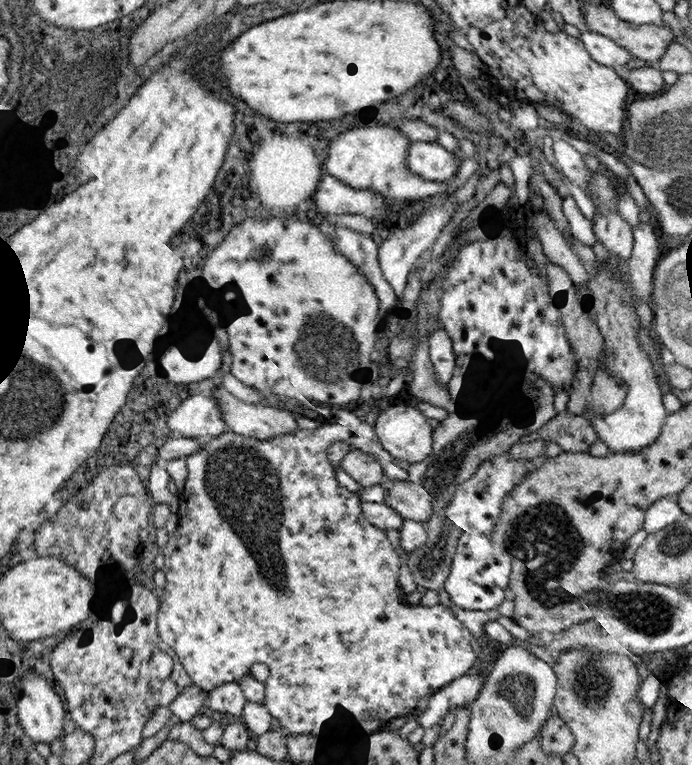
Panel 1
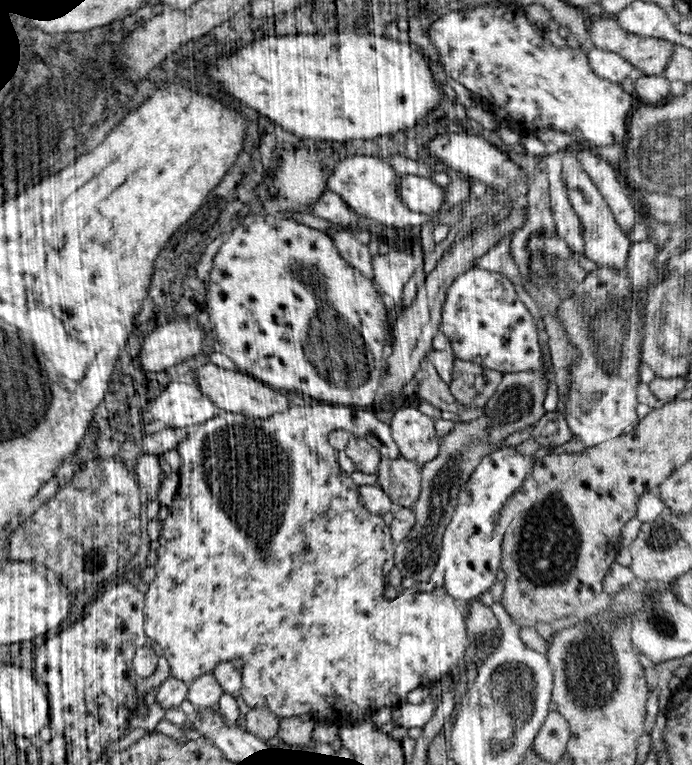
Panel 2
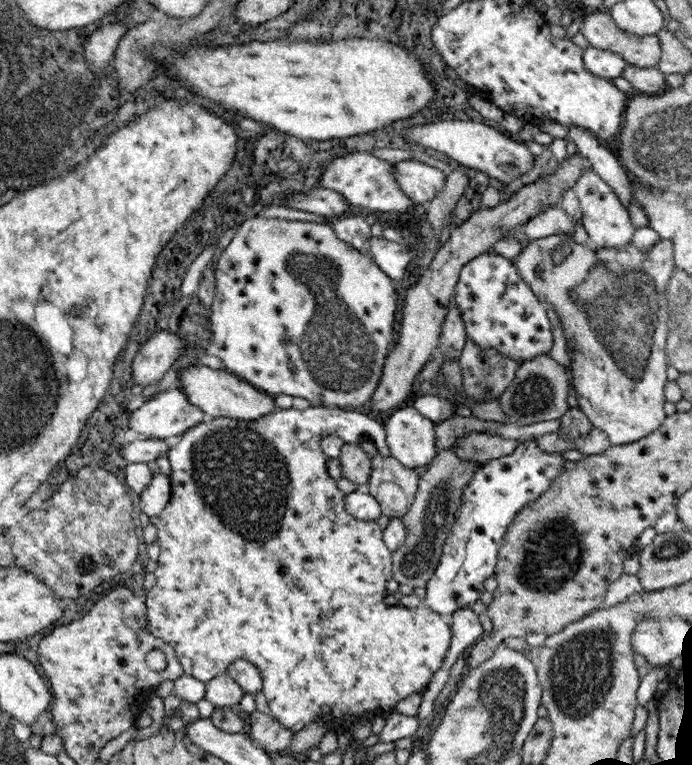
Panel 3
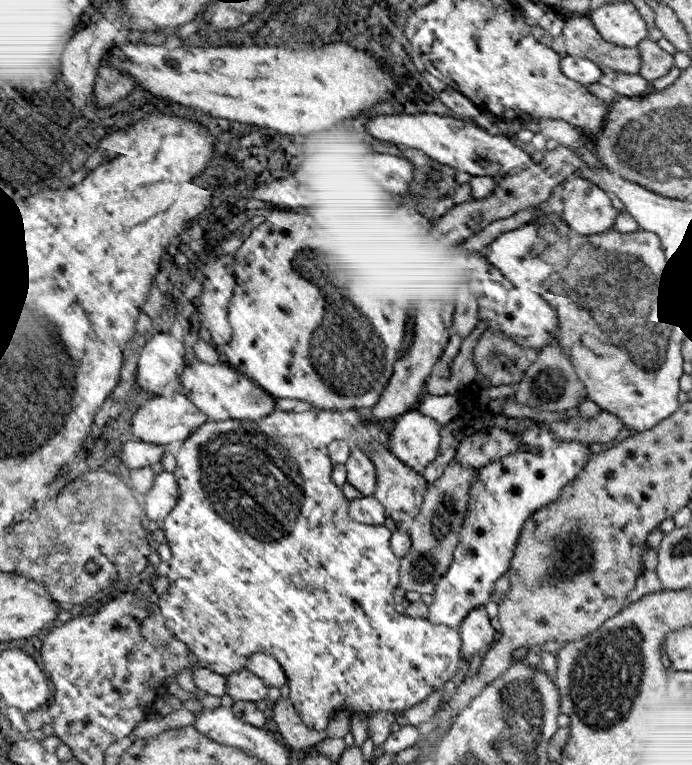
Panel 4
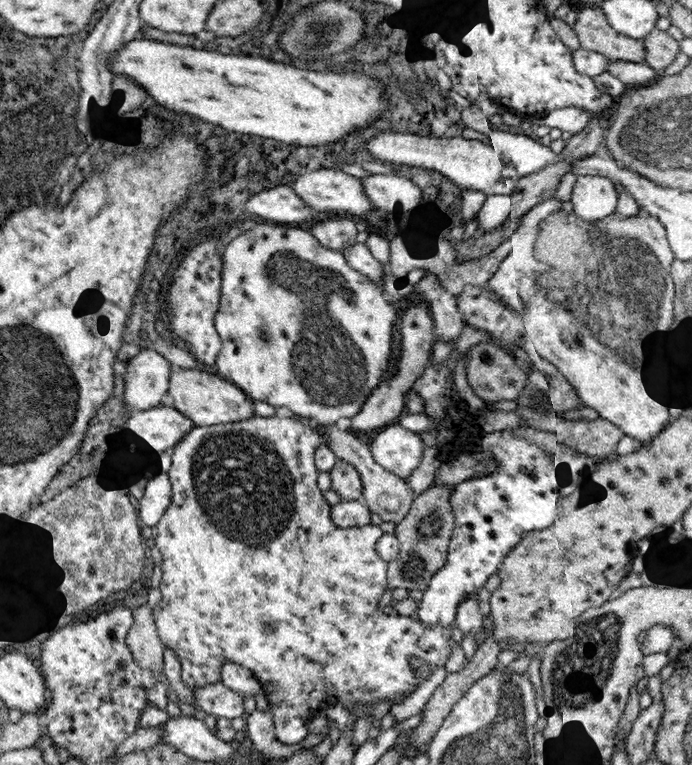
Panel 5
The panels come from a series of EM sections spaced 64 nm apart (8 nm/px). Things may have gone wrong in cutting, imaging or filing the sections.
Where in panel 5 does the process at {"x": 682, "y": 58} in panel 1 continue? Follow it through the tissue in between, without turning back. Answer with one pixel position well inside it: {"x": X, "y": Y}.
{"x": 661, "y": 51}

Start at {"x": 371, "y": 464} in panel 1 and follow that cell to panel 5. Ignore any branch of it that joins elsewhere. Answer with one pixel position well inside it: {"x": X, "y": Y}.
{"x": 346, "y": 483}

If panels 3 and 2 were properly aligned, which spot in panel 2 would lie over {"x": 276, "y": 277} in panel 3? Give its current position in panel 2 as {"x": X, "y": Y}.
{"x": 272, "y": 277}

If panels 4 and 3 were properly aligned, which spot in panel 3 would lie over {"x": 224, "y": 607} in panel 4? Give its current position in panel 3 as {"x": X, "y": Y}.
{"x": 207, "y": 608}

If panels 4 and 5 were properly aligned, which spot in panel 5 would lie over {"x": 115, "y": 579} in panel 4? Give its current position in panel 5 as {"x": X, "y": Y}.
{"x": 112, "y": 585}

